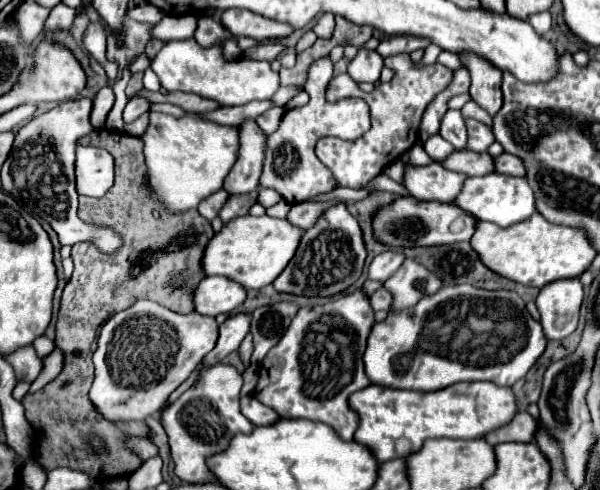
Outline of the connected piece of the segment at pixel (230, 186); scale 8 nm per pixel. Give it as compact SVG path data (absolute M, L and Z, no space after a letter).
M252 118L240 124L240 156L228 178L224 180L224 190L228 194L248 194L258 188L262 160L264 160L266 136Z

